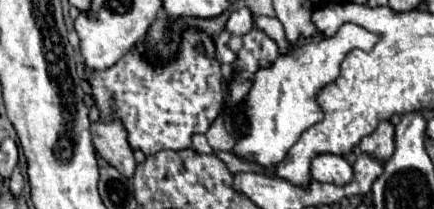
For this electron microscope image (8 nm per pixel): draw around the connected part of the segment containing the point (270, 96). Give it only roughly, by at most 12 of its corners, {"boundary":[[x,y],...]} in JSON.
{"boundary":[[379,33],[301,35],[255,71],[231,153],[261,169],[321,121],[317,97]]}

